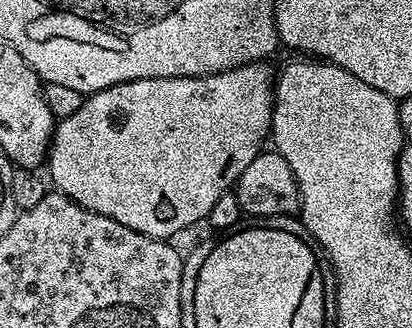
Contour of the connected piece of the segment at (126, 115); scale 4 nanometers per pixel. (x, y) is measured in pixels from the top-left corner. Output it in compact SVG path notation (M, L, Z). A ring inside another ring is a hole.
M267 61L246 63L221 73L198 75L197 77L161 77L160 79L138 79L128 83L118 83L104 91L92 91L86 96L77 109L77 113L69 113L69 117L58 120L51 141L49 167L51 163L51 179L55 182L54 190L65 194L77 205L89 209L93 213L101 213L105 217L113 217L113 221L121 221L129 229L137 229L137 233L145 233L154 239L170 240L171 235L191 227L194 223L202 224L207 218L209 209L213 209L217 197L232 190L239 182L241 173L249 169L249 161L264 150L271 133L271 111L275 107L276 72L271 72L272 64Z

